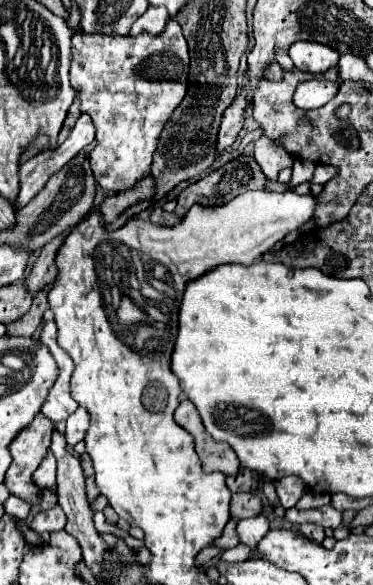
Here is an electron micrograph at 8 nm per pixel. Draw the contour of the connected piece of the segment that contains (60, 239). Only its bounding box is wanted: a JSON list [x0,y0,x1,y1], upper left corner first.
[26,228,72,294]

